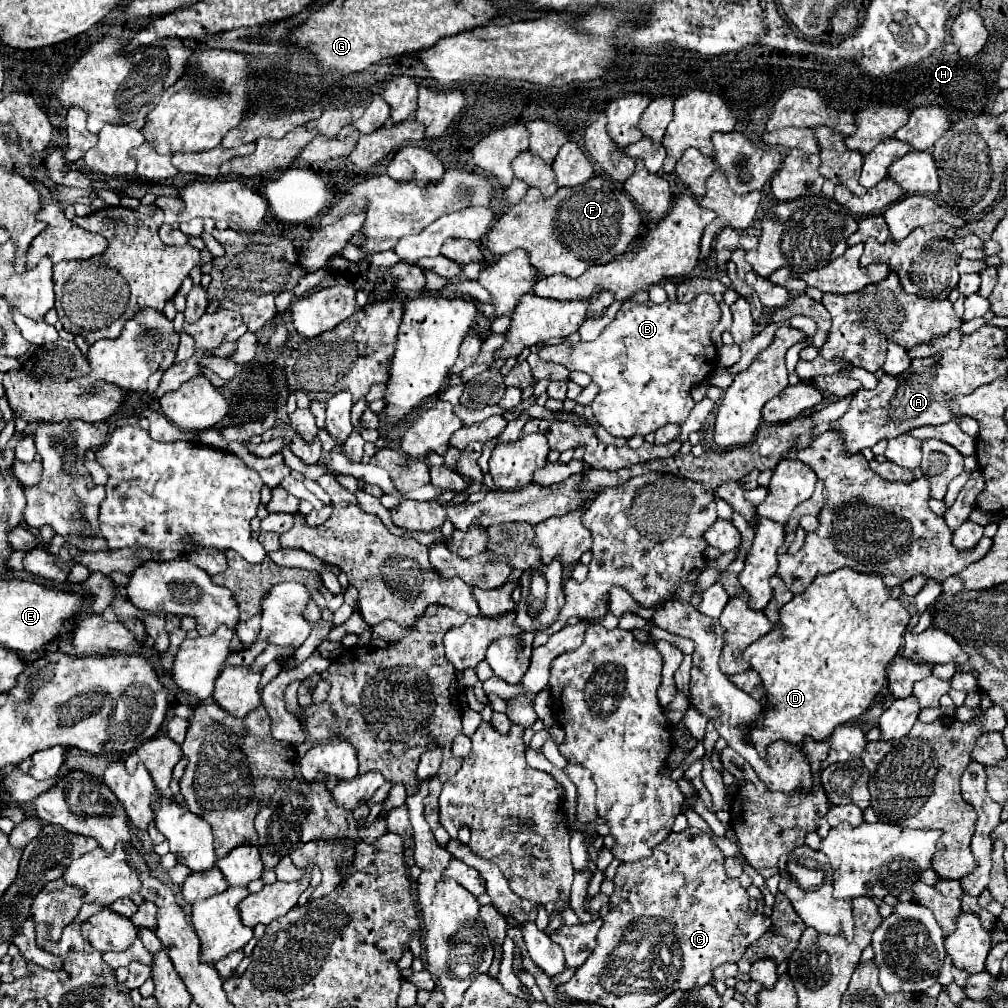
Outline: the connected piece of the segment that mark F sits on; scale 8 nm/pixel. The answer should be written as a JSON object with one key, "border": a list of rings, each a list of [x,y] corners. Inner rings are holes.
{"border":[[[594,176],[582,186],[558,188],[552,198],[544,198],[538,188],[528,194],[492,226],[488,248],[494,254],[508,254],[516,248],[530,252],[534,266],[542,276],[566,274],[578,278],[592,264],[606,264],[624,254],[628,244],[638,236],[642,214],[636,204],[614,186],[608,176]]]}

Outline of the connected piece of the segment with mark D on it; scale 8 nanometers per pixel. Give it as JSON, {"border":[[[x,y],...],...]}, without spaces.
{"border":[[[850,568],[836,570],[836,574],[820,574],[802,594],[782,606],[780,624],[784,628],[776,626],[742,654],[760,674],[766,688],[766,702],[772,706],[772,710],[764,710],[764,724],[750,734],[756,750],[764,754],[766,746],[776,740],[800,744],[804,734],[814,740],[826,740],[836,726],[862,716],[886,682],[886,666],[898,654],[910,618],[912,614],[904,602],[892,598],[890,588],[884,586],[882,574],[862,574]]]}

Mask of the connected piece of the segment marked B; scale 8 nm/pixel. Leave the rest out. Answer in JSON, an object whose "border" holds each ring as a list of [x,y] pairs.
{"border":[[[700,294],[692,302],[670,302],[654,304],[654,302],[626,302],[616,318],[602,330],[602,334],[592,342],[562,342],[556,346],[538,348],[538,356],[548,362],[556,362],[566,366],[570,372],[580,370],[592,376],[592,380],[600,386],[600,394],[594,400],[594,416],[598,424],[602,424],[612,436],[630,438],[634,434],[656,432],[660,426],[674,422],[682,424],[694,402],[690,398],[690,390],[694,384],[706,380],[716,368],[716,346],[712,344],[712,330],[720,320],[718,302],[710,294]]]}

